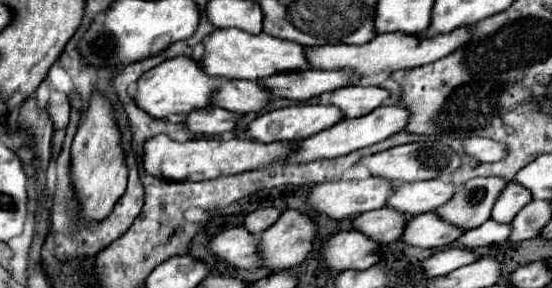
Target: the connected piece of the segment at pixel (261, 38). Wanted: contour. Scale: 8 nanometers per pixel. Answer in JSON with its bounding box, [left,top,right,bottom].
[202,29,310,81]

